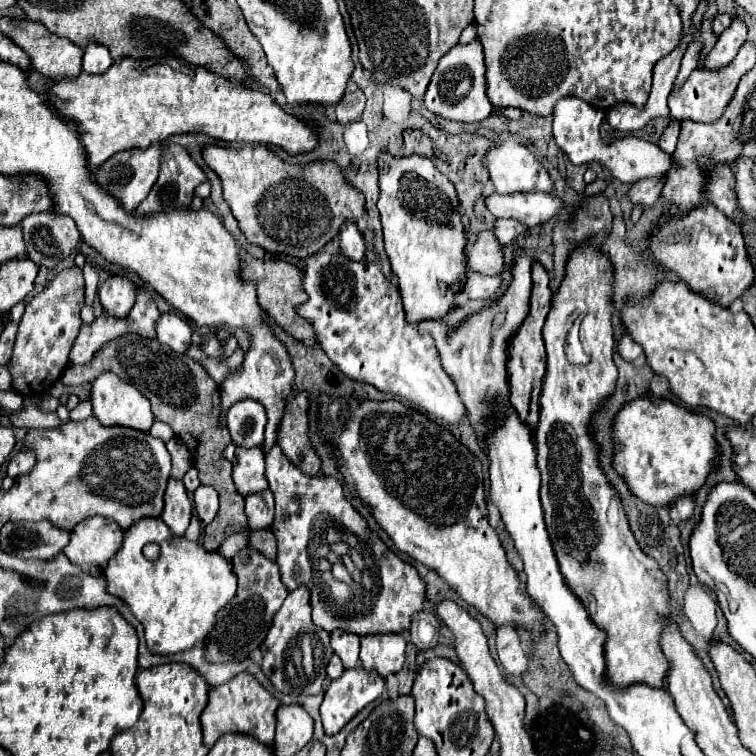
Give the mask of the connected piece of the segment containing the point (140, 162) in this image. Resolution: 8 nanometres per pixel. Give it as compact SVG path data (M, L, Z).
M151 147L151 149L129 149L123 153L113 155L107 159L99 169L97 169L97 181L103 185L103 189L115 193L123 205L127 205L127 211L135 211L137 205L147 197L151 187L155 185L159 177L159 165L161 165L161 147Z

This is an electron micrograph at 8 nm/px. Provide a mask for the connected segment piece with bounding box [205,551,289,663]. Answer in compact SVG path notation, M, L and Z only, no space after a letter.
M241 551L231 561L233 573L237 575L237 595L217 613L217 623L205 639L205 659L209 663L239 663L261 647L267 631L271 629L273 615L283 605L289 595L287 587L281 583L279 569L275 561L269 561L261 553L241 555Z

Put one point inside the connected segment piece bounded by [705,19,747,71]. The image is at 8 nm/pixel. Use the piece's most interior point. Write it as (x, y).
(729, 41)

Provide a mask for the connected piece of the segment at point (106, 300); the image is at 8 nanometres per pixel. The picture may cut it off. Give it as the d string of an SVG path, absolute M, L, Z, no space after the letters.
M111 275L99 287L99 301L109 315L123 319L123 317L129 315L129 311L135 303L135 293L137 293L137 289L127 277Z

